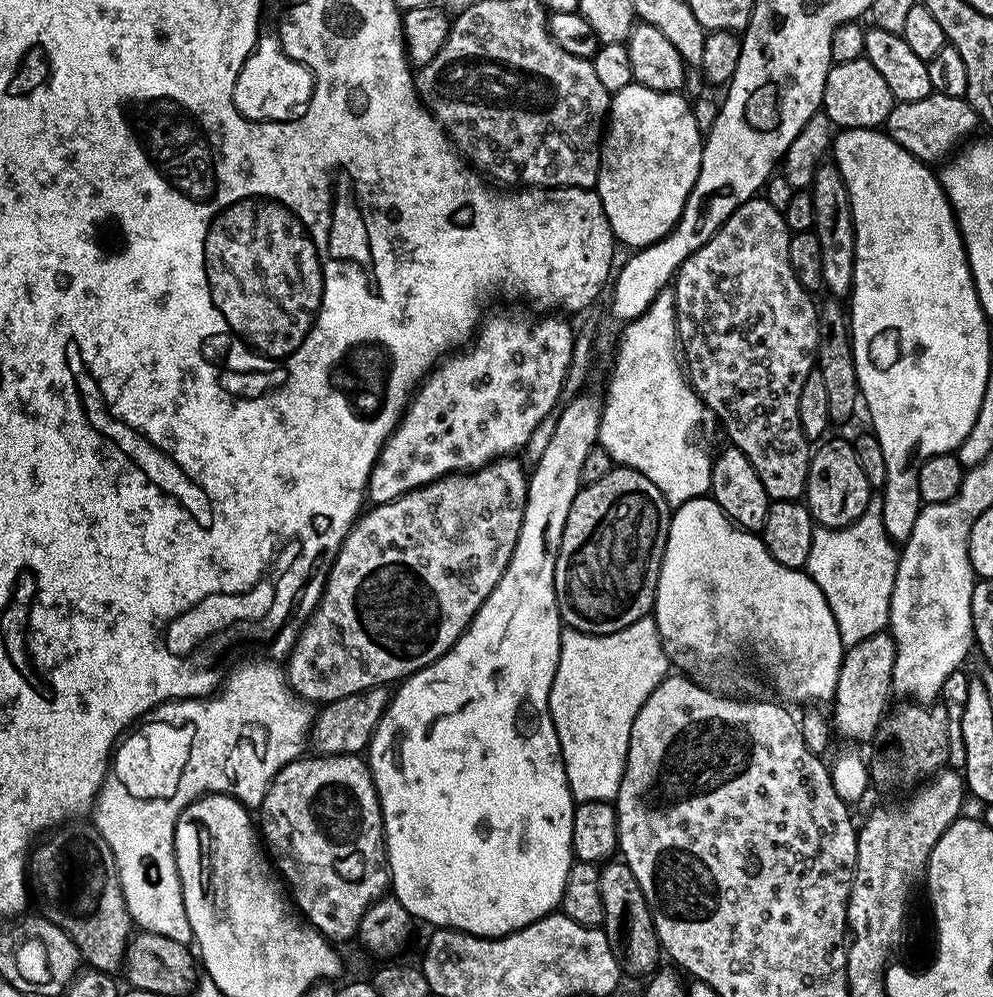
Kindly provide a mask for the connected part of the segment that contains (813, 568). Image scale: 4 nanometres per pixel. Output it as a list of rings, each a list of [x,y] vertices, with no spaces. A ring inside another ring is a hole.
[[[869,499],[867,510],[850,526],[845,528],[817,527],[813,531],[806,571],[826,598],[829,610],[834,614],[834,622],[838,626],[838,634],[842,638],[845,649],[863,642],[865,638],[870,638],[870,634],[878,634],[888,628],[890,598],[894,594],[894,578],[897,570],[898,548],[886,534],[879,499]]]

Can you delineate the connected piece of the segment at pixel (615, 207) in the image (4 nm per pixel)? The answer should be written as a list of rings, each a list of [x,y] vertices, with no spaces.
[[[633,82],[611,97],[610,115],[600,145],[602,167],[594,190],[600,196],[613,237],[621,245],[629,244],[629,249],[639,250],[671,232],[680,220],[686,198],[698,178],[701,147],[702,133],[694,126],[694,114],[680,92],[659,92]]]

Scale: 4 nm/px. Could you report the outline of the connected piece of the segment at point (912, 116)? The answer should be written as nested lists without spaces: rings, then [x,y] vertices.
[[[932,91],[926,98],[918,98],[918,102],[893,103],[886,121],[886,135],[898,142],[902,150],[914,154],[914,158],[936,166],[947,161],[971,137],[968,135],[975,130],[976,124],[976,111],[965,97],[950,98],[950,94]]]

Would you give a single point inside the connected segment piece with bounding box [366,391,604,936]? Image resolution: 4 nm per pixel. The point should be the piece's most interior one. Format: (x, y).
(477, 813)

